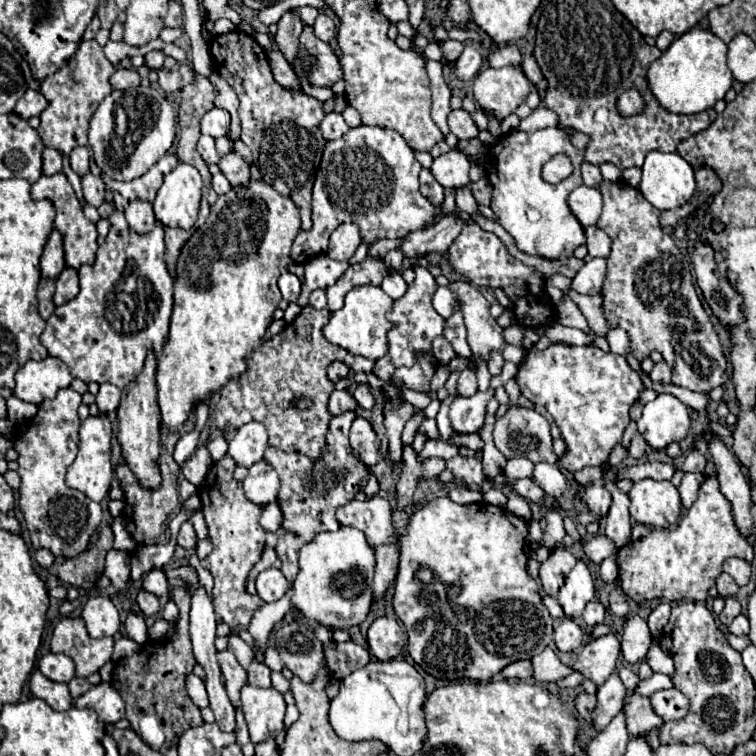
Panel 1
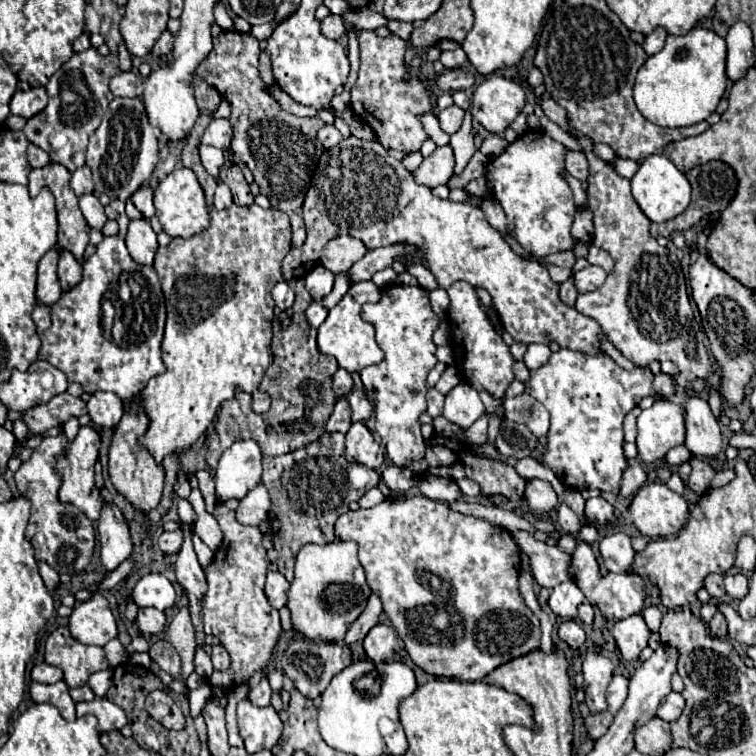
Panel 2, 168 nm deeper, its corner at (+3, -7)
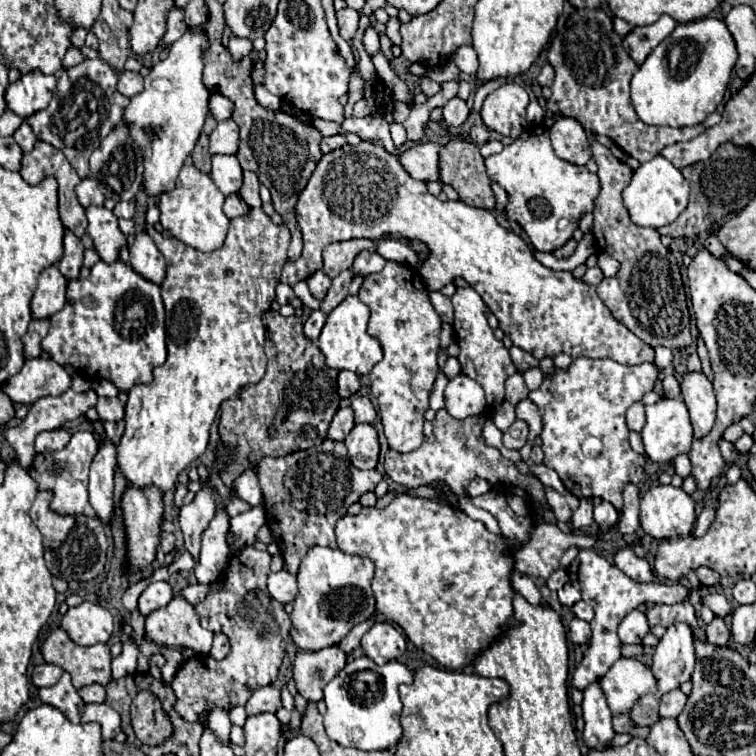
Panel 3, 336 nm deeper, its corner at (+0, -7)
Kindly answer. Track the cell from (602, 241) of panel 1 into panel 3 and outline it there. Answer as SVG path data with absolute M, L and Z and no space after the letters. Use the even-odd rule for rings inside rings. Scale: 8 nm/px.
M600 253L598 255L598 267L602 269L604 277L614 277L618 273L618 269L620 269L620 263L614 257L610 257L608 253Z

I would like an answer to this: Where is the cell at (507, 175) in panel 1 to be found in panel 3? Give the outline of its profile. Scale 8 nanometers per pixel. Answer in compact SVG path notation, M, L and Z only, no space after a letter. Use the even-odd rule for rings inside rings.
M544 125L528 127L512 145L486 157L486 171L490 179L508 193L506 217L526 231L534 249L548 253L562 247L572 237L580 217L586 209L594 209L596 195L600 193L600 179L596 173L556 157L550 145L550 133Z

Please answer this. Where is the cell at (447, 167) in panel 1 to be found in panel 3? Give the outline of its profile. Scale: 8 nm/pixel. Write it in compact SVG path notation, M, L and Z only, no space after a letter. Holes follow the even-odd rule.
M430 141L412 143L398 157L402 167L410 173L410 177L418 181L438 181L438 153L442 145Z

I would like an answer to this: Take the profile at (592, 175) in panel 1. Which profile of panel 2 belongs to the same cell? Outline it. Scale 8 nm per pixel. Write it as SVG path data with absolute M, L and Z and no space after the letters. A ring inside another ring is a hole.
M567 151L567 155L565 155L565 169L575 179L579 179L581 183L585 183L585 179L589 179L589 165L587 165L587 159L585 159L583 153Z

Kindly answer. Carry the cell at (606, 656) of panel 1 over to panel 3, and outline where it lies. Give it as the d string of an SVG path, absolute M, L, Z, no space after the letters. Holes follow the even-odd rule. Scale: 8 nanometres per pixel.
M598 681L586 687L582 711L584 711L584 723L586 723L584 733L582 733L584 745L588 749L592 747L600 747L600 751L608 749L616 733L612 729L612 713L606 705L606 699Z

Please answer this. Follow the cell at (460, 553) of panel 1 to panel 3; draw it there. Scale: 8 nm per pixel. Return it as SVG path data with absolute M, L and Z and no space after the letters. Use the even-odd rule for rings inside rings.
M402 493L384 509L362 507L358 515L344 515L336 523L336 541L344 553L364 555L374 561L376 575L372 591L376 609L386 621L400 625L416 647L424 649L446 669L462 669L466 663L472 663L474 657L500 635L512 617L512 553L508 553L502 537L490 533L480 521L466 517L460 509Z

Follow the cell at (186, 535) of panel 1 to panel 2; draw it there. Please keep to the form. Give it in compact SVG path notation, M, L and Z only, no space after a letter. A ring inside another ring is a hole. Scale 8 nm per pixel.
M177 529L173 533L163 533L159 537L159 547L165 551L165 553L177 553L181 551L181 543L183 543L183 531Z

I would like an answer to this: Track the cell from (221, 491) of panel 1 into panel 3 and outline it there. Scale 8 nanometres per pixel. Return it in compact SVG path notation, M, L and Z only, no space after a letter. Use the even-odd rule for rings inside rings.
M246 547L238 555L230 557L224 573L224 587L214 589L214 593L196 605L200 623L206 629L226 633L232 643L232 651L222 661L198 654L182 663L174 673L170 681L170 687L176 693L174 707L186 721L198 721L216 707L230 711L236 705L246 705L258 687L270 685L278 677L288 643L290 621L284 605L268 595L268 573L270 553Z

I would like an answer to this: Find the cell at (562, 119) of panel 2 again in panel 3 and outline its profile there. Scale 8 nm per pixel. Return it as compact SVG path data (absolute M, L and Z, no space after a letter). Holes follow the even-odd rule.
M592 131L586 133L592 145L594 159L598 163L598 177L602 185L594 207L592 233L596 237L598 249L622 263L618 275L614 275L612 279L602 279L602 283L596 287L598 297L612 311L612 315L644 343L666 345L670 349L686 349L692 337L680 267L674 255L660 243L660 233L650 227L634 225L628 217L626 207L622 205L622 191L632 179L632 169L616 159L608 147L600 145L594 139Z

